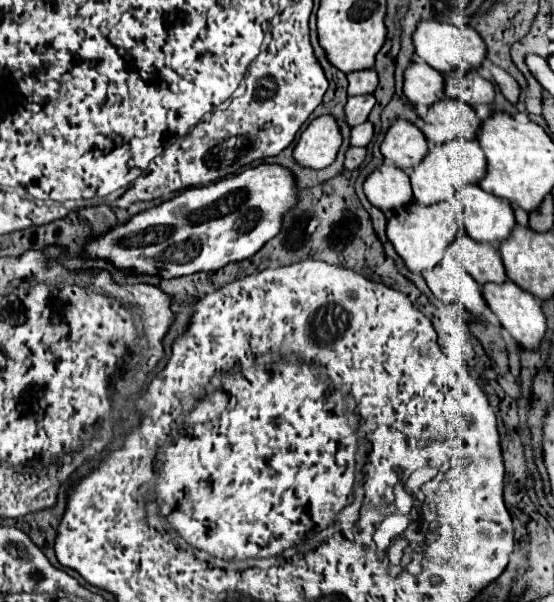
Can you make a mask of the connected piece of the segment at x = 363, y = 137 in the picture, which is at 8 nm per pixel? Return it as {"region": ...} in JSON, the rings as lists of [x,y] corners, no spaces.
{"region":[[[365,122],[365,124],[359,124],[351,130],[349,144],[351,146],[367,146],[371,138],[373,138],[373,126],[371,126],[371,122]]]}

